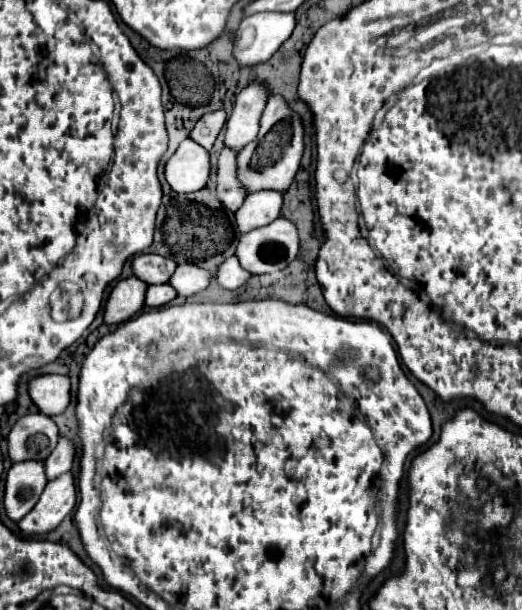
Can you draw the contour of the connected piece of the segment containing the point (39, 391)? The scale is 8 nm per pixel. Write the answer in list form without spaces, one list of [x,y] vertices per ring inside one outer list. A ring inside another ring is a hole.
[[[37,376],[29,382],[29,396],[47,416],[63,414],[69,406],[69,376]]]

